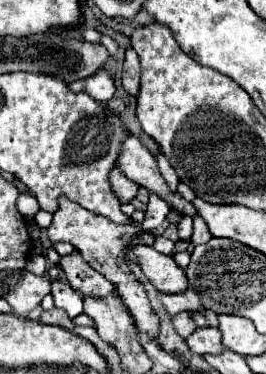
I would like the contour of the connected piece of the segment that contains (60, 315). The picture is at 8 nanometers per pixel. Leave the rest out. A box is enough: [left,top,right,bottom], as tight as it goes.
[39,308,75,330]

